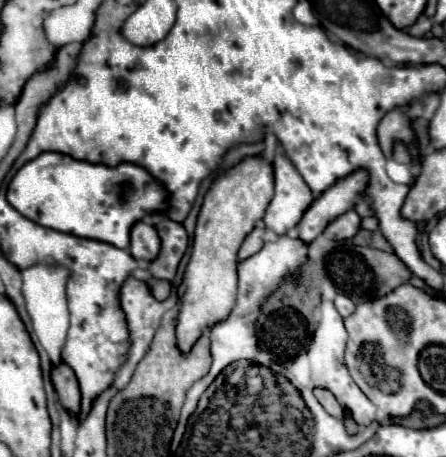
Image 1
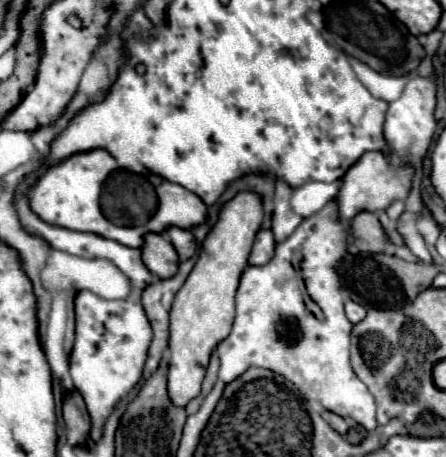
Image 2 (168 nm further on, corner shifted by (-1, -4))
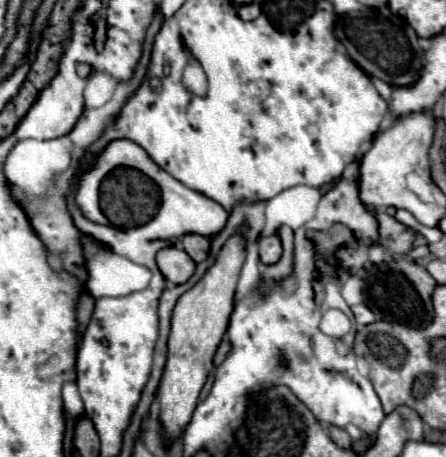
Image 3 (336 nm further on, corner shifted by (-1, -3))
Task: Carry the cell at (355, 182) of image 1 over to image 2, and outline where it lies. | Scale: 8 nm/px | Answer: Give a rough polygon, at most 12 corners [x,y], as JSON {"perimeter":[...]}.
{"perimeter":[[365,153],[335,197],[341,223],[405,199],[411,169]]}

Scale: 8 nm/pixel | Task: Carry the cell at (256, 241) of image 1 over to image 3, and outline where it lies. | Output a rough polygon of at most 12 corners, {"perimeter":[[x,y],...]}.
{"perimeter":[[277,234],[259,238],[263,264],[281,258],[281,240]]}

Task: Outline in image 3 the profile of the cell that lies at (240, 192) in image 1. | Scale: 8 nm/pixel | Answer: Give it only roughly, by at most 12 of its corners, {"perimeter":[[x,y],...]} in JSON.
{"perimeter":[[243,236],[173,310],[161,424],[183,434],[247,256]]}

